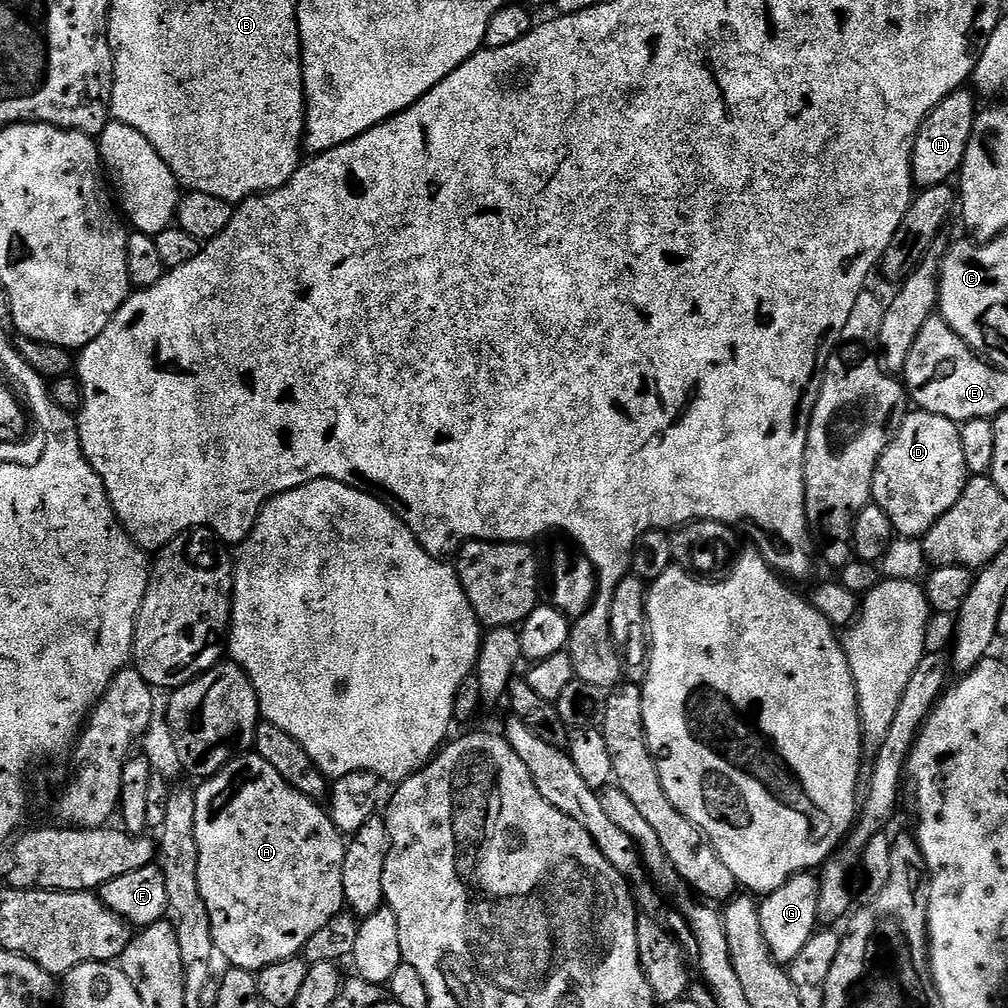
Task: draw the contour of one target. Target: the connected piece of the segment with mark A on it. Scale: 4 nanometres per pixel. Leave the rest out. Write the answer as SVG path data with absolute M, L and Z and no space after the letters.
M237 754L216 773L207 777L200 789L195 789L196 817L196 842L198 844L198 890L202 896L202 902L206 908L206 914L210 918L210 930L212 942L217 953L220 952L229 961L233 968L241 968L243 972L258 973L264 967L274 963L282 963L292 957L299 957L304 951L306 942L322 930L322 926L330 923L334 917L341 915L345 907L344 891L342 890L342 862L344 861L345 837L334 826L334 822L328 817L327 811L317 801L308 796L303 796L297 788L292 788L266 758L255 754Z

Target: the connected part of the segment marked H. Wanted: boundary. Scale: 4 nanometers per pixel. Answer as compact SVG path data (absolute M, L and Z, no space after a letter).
M951 92L946 98L942 98L942 102L938 102L938 106L934 106L934 110L922 122L912 151L912 183L917 189L949 183L959 173L978 115L977 97L969 92Z

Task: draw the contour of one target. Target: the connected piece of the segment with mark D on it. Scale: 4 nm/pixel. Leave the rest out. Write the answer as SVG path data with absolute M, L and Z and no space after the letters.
M912 410L898 428L899 424L876 465L871 499L892 519L892 527L901 537L920 538L942 514L952 510L969 487L970 456L961 425L950 418Z

